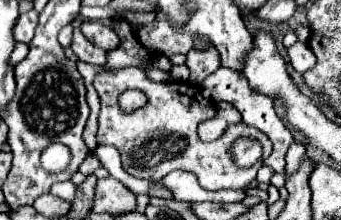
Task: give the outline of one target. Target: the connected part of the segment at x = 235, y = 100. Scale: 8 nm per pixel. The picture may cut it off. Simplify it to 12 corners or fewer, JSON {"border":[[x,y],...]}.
{"border":[[219,67],[201,83],[205,99],[231,103],[243,121],[273,141],[271,161],[285,171],[291,131],[273,99],[255,93],[235,69]]}

